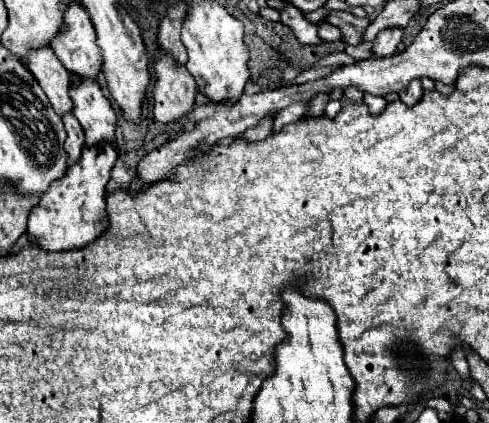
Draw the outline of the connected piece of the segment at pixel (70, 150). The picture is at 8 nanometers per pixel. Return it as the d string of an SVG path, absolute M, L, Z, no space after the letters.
M65 113L61 115L63 119L63 125L65 125L65 131L67 131L67 141L65 141L65 151L69 155L69 165L77 163L79 157L81 157L81 149L85 145L85 135L83 135L83 129L79 125L79 121L71 115L71 113Z

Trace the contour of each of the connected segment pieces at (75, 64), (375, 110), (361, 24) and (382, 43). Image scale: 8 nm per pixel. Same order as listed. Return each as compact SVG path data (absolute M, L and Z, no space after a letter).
M69 3L65 7L63 25L51 49L73 75L93 79L101 71L101 53L95 43L95 29L87 11L79 3Z
M363 95L363 103L369 107L369 113L371 115L379 115L379 113L383 113L385 111L385 107L387 107L387 101L385 101L385 97L377 97L377 95Z
M329 11L329 15L325 19L327 19L327 23L341 29L343 43L347 43L347 45L357 45L361 41L363 29L369 25L369 19L357 19L355 15L351 15L347 11Z
M385 29L377 35L373 43L373 59L383 59L389 57L397 51L397 45L401 43L403 29Z

